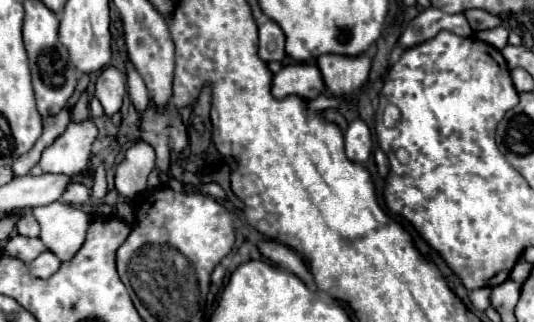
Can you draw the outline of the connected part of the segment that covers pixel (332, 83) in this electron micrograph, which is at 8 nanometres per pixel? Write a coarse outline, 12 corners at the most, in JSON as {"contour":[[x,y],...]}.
{"contour":[[367,53],[321,55],[317,65],[329,95],[367,83]]}

